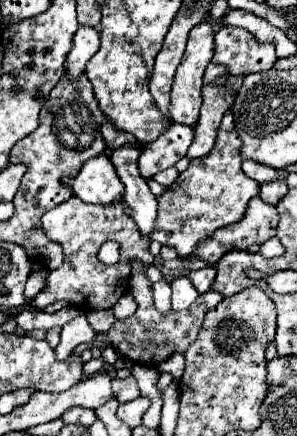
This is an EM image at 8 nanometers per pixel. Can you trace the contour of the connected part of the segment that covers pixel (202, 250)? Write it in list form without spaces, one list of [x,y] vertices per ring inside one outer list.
[[[255,196],[253,202],[249,202],[241,222],[215,230],[213,236],[201,240],[195,246],[191,256],[207,262],[209,266],[215,266],[219,258],[229,250],[247,250],[253,244],[273,238],[275,228],[277,228],[277,208]]]

